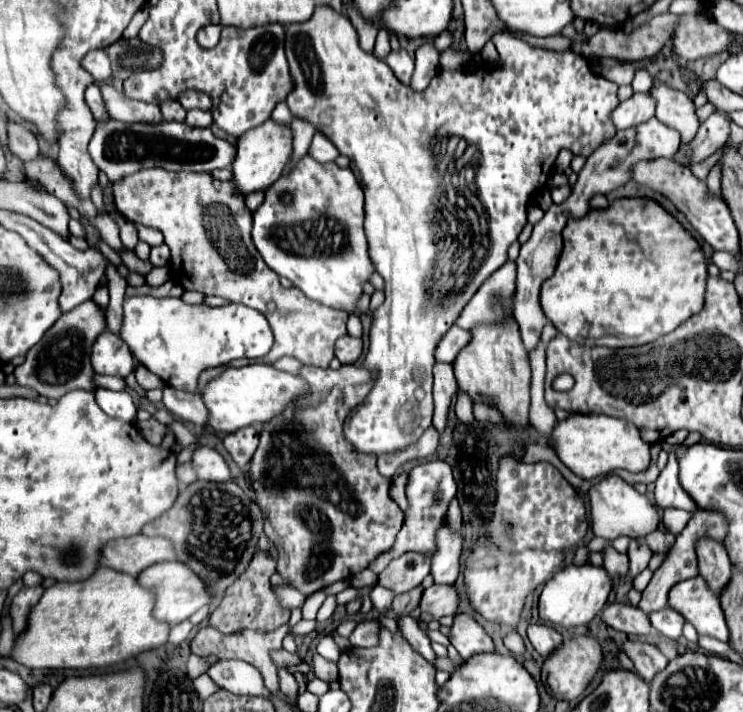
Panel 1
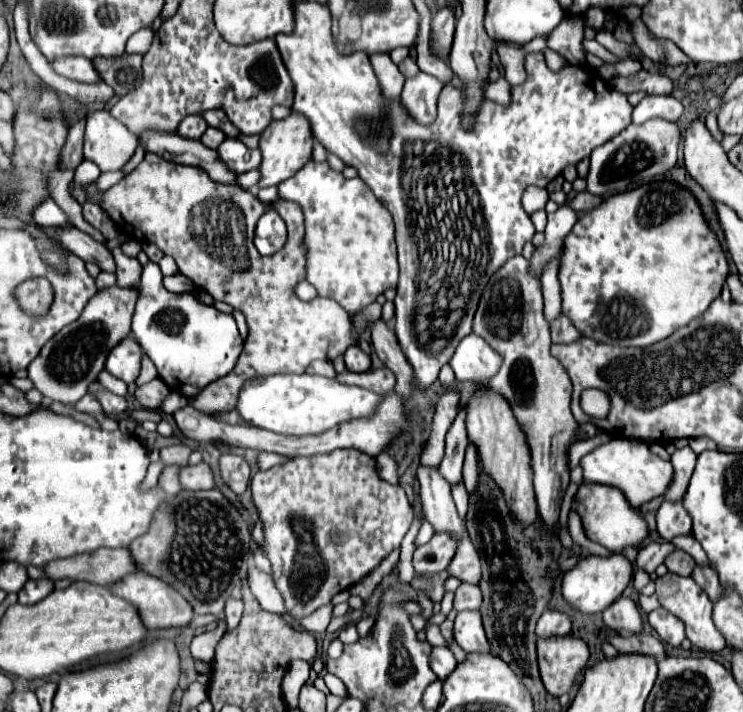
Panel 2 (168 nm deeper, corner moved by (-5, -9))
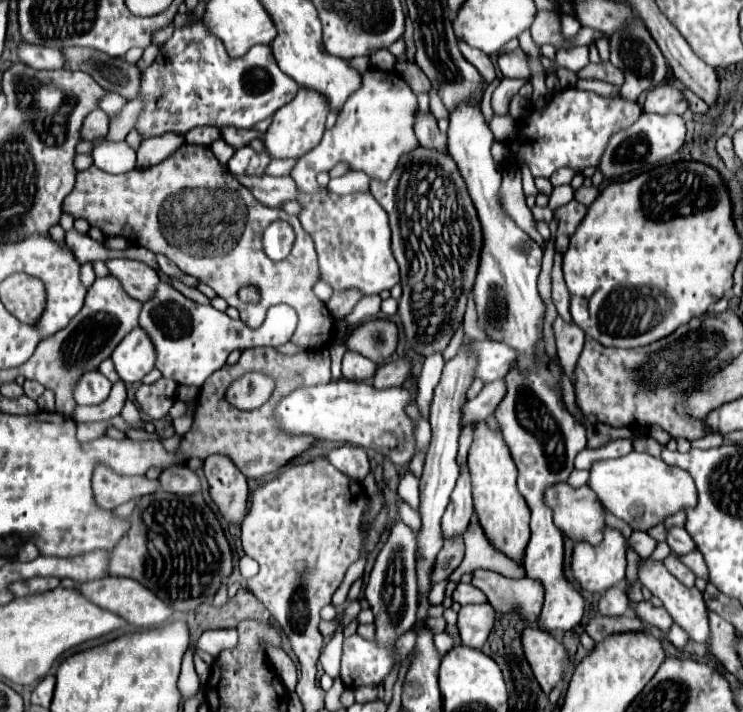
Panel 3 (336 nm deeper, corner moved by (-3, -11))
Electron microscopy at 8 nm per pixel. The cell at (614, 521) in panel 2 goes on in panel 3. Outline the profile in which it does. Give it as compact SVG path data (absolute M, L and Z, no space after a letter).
M568 483L550 485L550 489L546 489L544 501L554 513L554 525L558 525L558 529L566 537L570 537L572 541L584 539L592 545L598 545L602 541L602 529L606 527L606 523L604 523L604 505L598 501L596 493L588 485L578 487L578 489L570 487Z

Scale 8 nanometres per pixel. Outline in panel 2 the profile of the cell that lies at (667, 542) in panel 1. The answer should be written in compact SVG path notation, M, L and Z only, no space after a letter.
M674 551L672 555L668 555L664 565L668 567L668 571L672 571L676 575L690 575L696 563L694 563L694 559L688 553L682 555L682 551Z

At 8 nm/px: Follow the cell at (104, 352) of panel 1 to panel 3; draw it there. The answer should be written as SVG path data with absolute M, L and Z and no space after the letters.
M134 327L114 349L112 361L122 381L142 381L142 377L154 369L154 345L150 345L146 331Z

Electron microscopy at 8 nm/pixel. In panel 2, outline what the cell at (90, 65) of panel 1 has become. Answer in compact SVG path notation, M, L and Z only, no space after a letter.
M64 57L64 59L58 59L56 63L52 63L52 67L56 69L58 75L72 79L72 81L80 81L80 83L88 83L88 85L102 81L96 67L92 65L92 61L88 61L84 57Z

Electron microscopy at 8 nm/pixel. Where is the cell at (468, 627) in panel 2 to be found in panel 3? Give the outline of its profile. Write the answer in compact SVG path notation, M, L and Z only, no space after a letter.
M490 603L482 605L464 605L458 611L458 629L464 645L470 645L474 649L482 649L486 643L490 629L494 627L494 609Z

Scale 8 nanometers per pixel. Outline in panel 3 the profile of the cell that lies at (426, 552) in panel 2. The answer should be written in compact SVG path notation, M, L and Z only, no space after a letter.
M460 467L460 477L458 485L454 487L454 493L450 497L450 505L442 517L442 529L444 529L444 539L454 537L456 533L462 535L468 527L468 521L474 513L472 507L472 489L470 489L470 473L468 467Z

